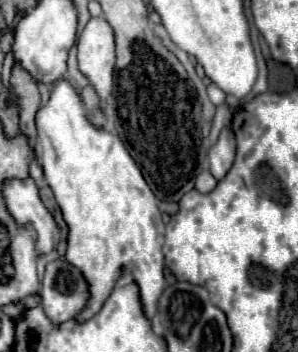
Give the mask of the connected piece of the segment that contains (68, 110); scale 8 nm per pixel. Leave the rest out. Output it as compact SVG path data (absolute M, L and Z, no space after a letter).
M55 81L51 87L51 97L47 105L39 109L37 115L37 155L41 155L41 165L45 171L45 179L55 195L57 205L61 207L63 219L69 225L69 237L67 237L67 255L65 259L81 271L81 275L87 279L87 291L89 299L85 307L75 317L79 323L85 323L91 319L105 299L111 295L117 281L125 275L131 275L133 281L139 285L139 299L143 305L143 311L147 319L153 319L157 313L157 299L163 291L165 279L163 279L163 231L165 225L161 221L161 211L157 207L157 199L149 185L145 183L139 167L135 165L129 151L123 147L117 135L101 131L93 127L87 117L83 103L77 95L77 91L67 81Z

